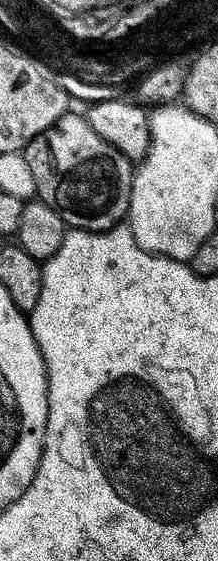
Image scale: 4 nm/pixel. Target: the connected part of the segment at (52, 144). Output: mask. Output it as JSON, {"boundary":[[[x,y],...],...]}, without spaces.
{"boundary":[[[70,111],[55,119],[47,131],[25,144],[23,152],[31,166],[37,197],[59,211],[69,229],[105,233],[126,220],[134,166],[107,139],[99,139],[80,112]]]}

